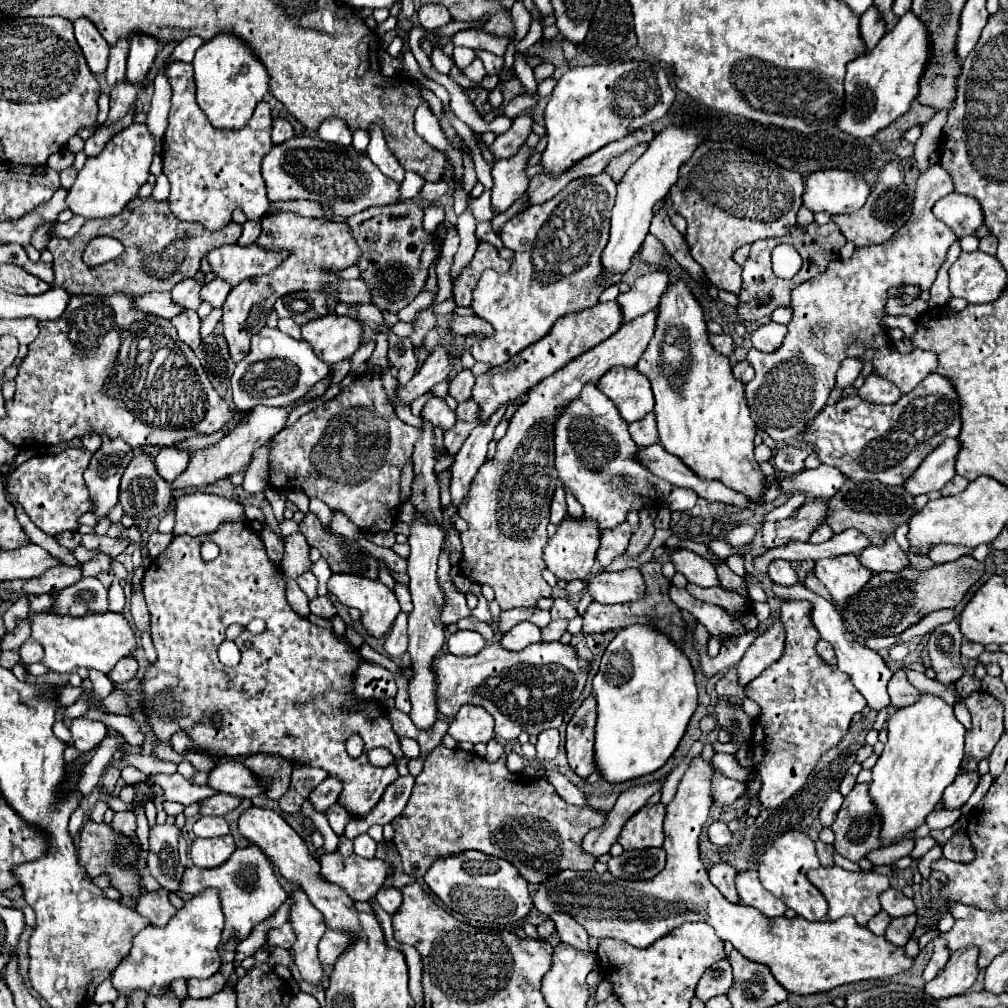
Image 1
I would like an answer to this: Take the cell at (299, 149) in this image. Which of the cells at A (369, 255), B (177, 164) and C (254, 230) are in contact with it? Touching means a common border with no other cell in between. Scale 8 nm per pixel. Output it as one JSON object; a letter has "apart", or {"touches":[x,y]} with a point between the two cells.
{"A":{"touches":[373,206]},"B":{"touches":[262,175]},"C":"apart"}

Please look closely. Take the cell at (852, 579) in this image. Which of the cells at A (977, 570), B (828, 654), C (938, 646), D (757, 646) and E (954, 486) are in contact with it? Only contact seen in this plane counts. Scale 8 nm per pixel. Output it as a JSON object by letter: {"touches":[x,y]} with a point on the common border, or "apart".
{"A":{"touches":[830,593]},"B":"apart","C":"apart","D":"apart","E":"apart"}

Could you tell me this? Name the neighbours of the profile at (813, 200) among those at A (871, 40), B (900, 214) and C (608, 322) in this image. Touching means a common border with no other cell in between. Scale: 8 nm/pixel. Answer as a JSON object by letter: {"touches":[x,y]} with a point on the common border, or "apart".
{"A":"apart","B":{"touches":[855,210]},"C":"apart"}

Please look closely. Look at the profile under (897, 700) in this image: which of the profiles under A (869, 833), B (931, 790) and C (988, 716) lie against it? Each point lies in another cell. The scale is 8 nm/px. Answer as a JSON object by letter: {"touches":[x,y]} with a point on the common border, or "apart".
{"A":"apart","B":{"touches":[909,704]},"C":"apart"}

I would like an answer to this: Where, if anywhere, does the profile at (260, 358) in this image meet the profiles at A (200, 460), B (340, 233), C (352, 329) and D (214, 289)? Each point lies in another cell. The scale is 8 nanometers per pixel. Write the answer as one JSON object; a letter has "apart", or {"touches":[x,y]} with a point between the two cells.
{"A":{"touches":[270,406]},"B":{"touches":[249,344]},"C":{"touches":[315,352]},"D":"apart"}

